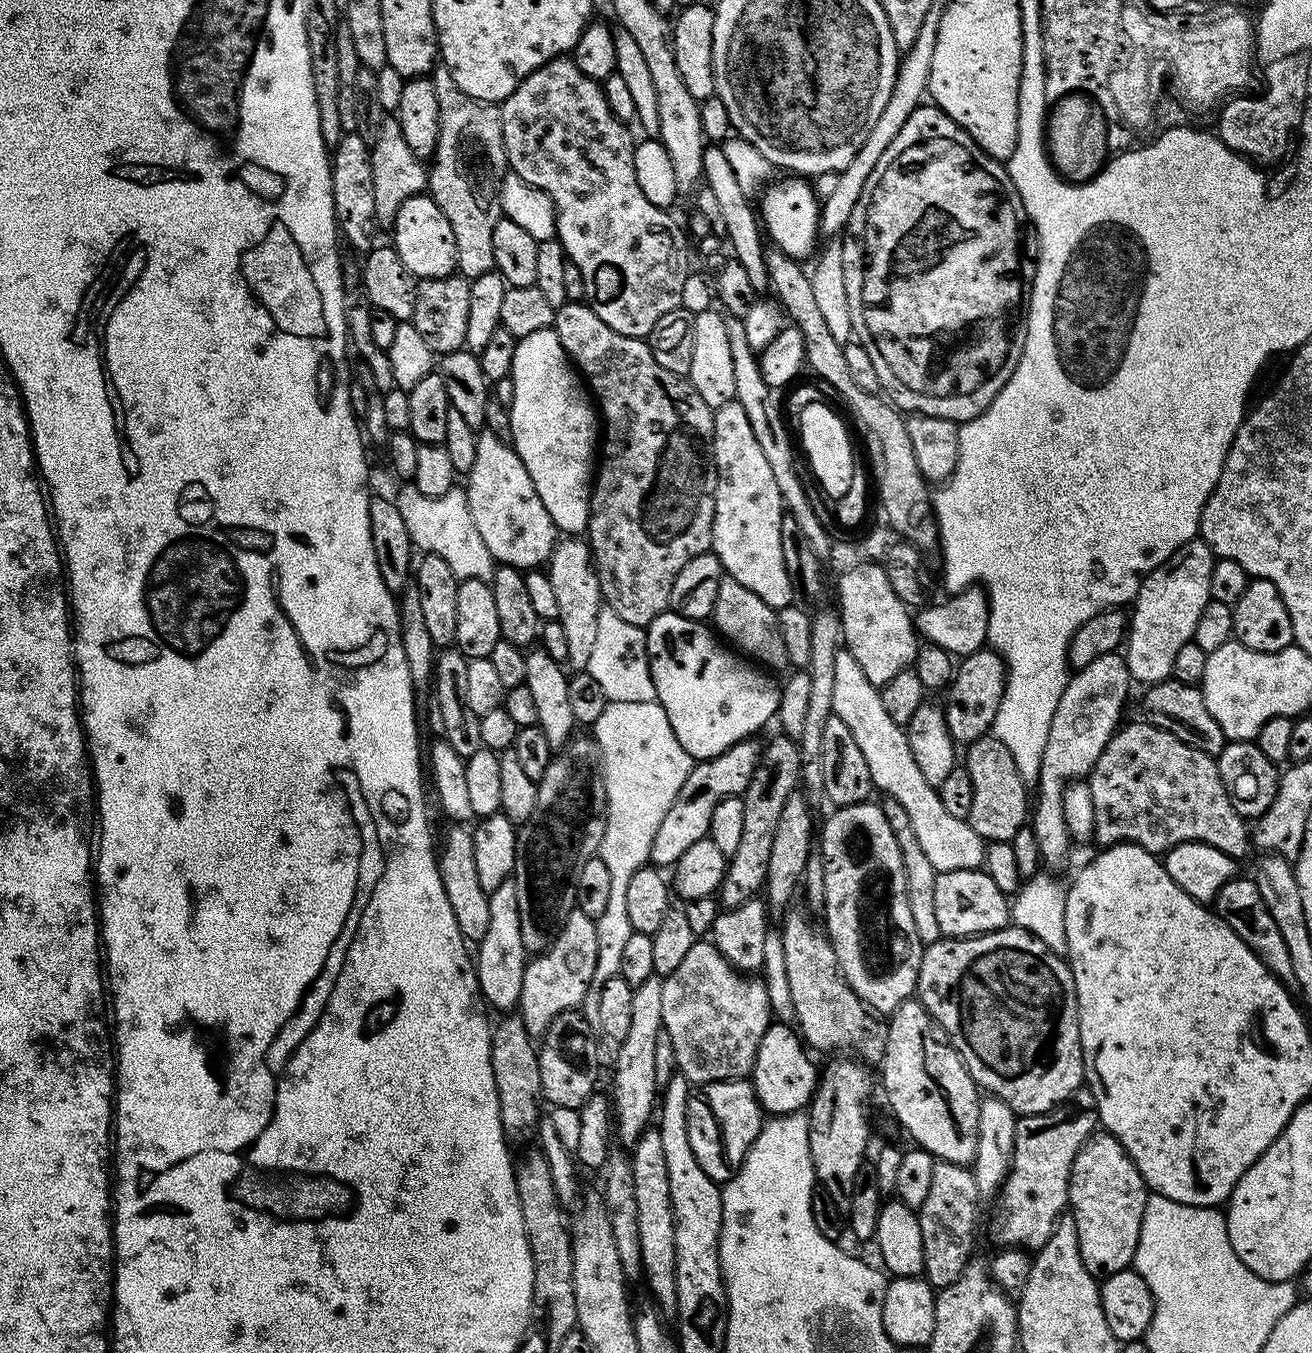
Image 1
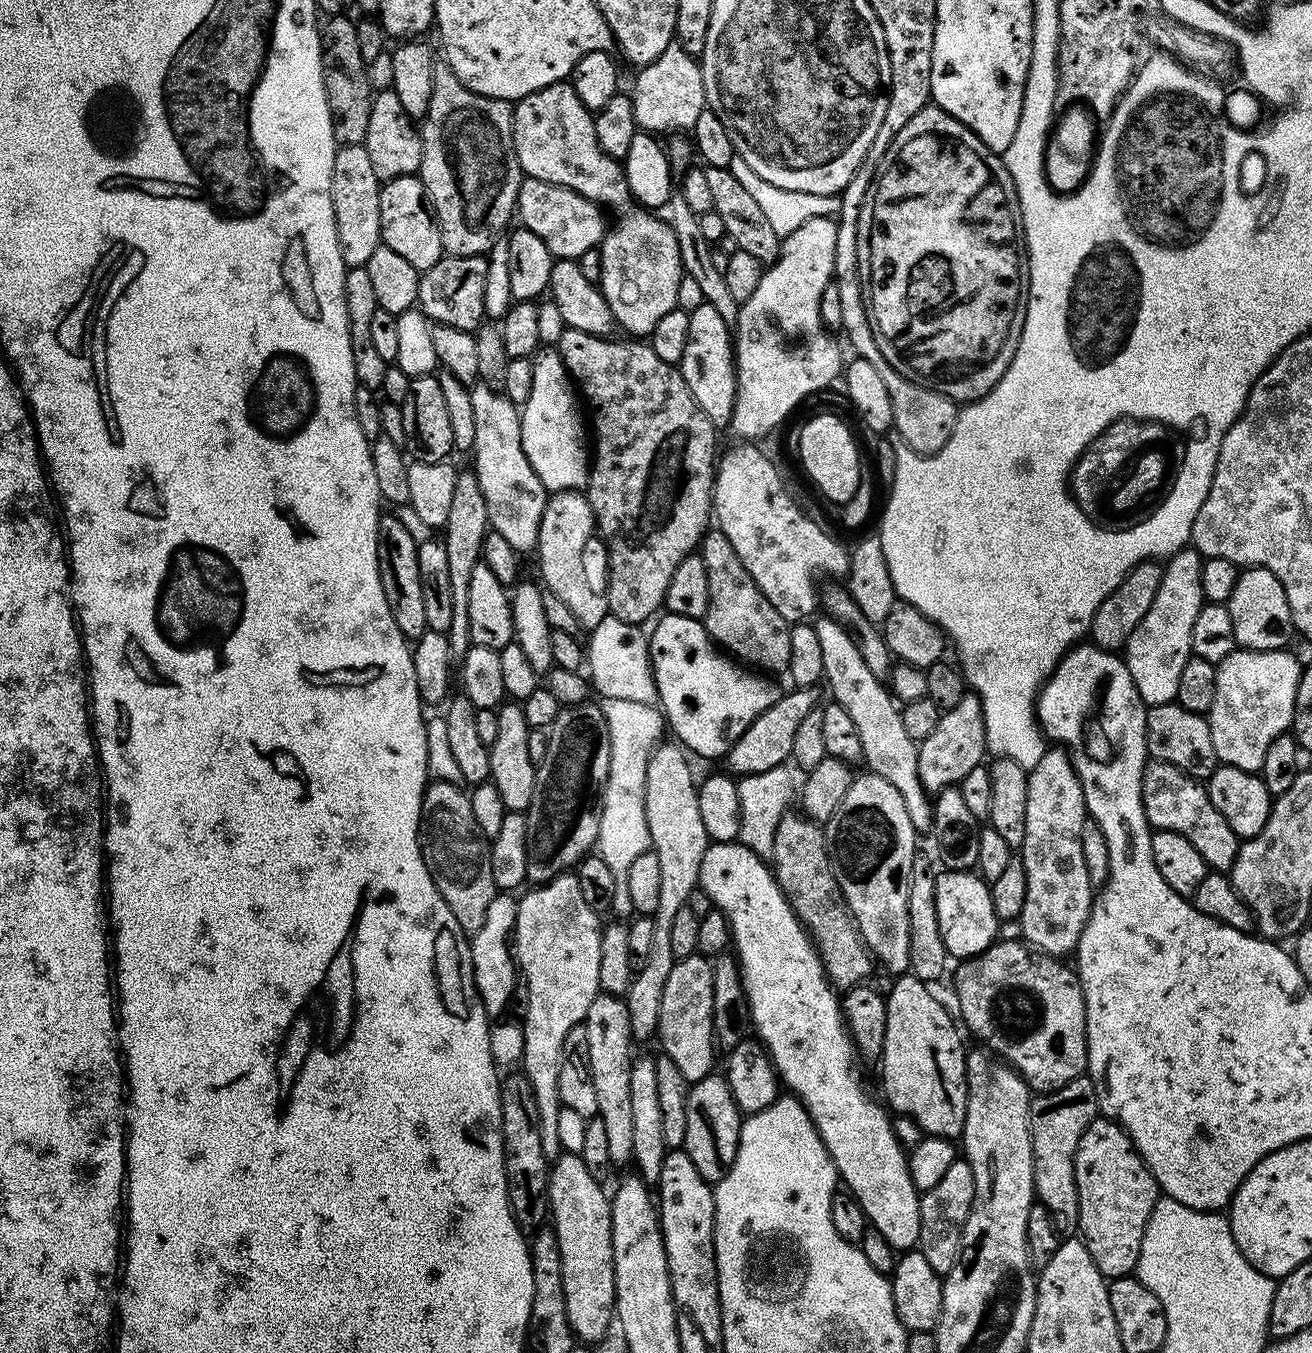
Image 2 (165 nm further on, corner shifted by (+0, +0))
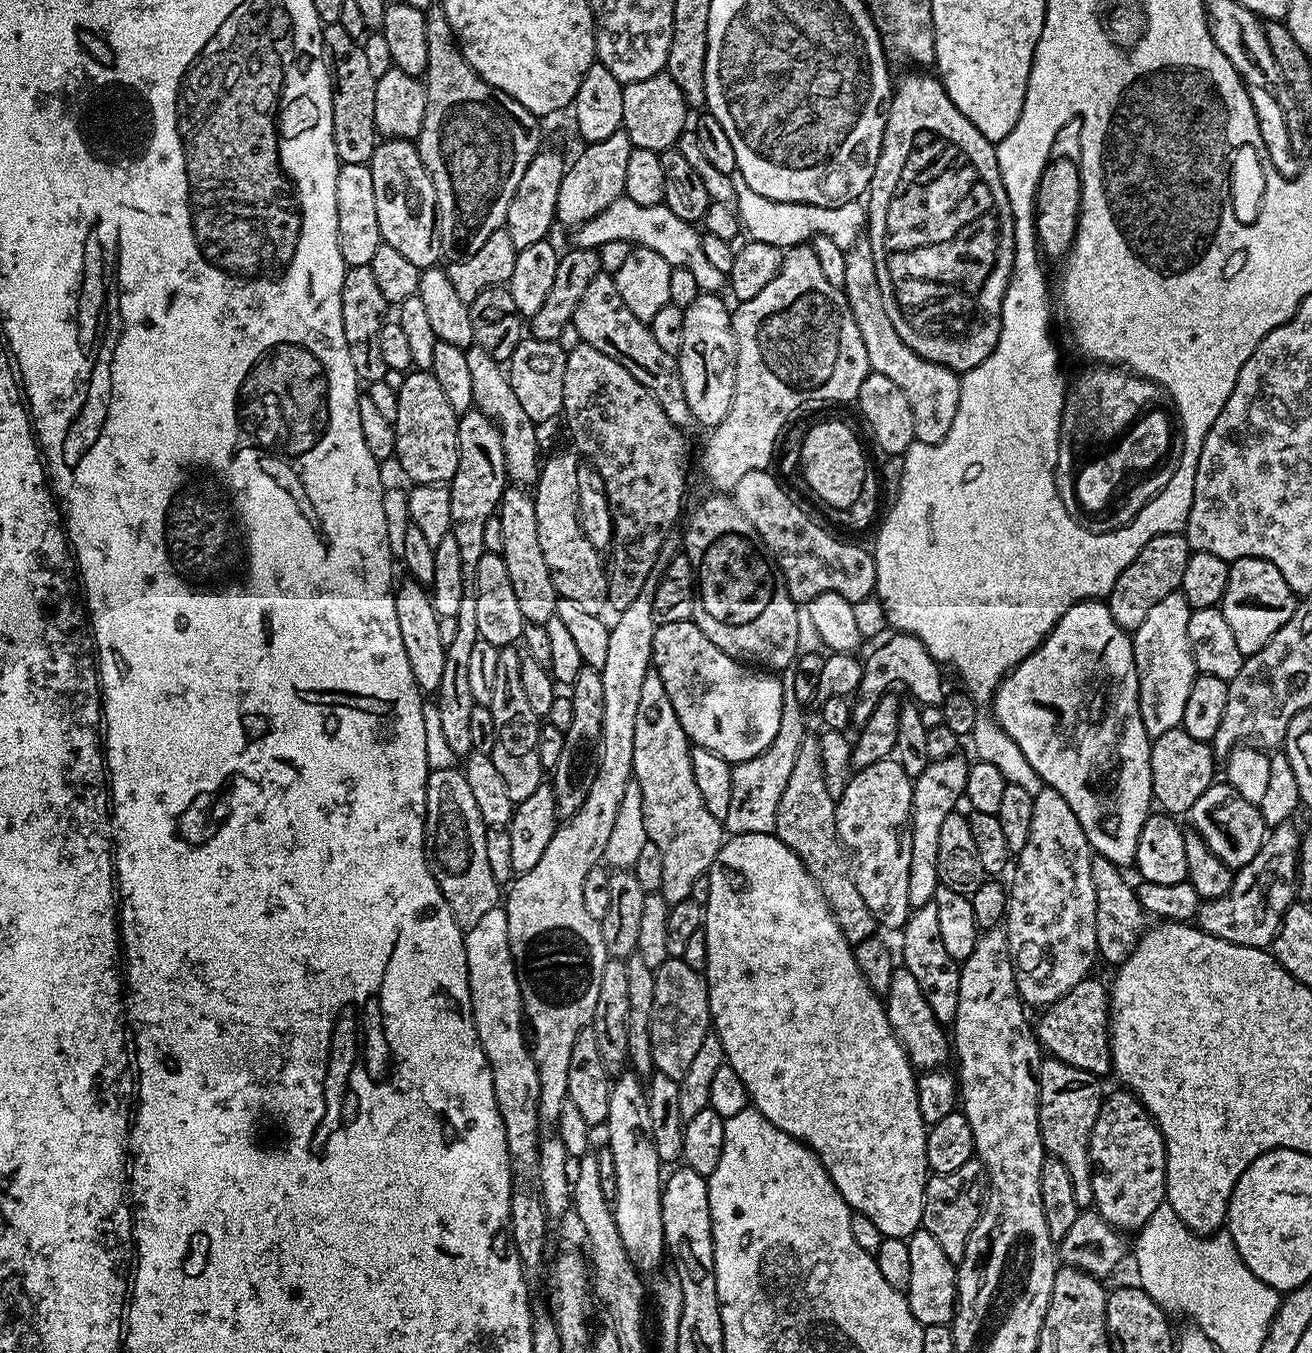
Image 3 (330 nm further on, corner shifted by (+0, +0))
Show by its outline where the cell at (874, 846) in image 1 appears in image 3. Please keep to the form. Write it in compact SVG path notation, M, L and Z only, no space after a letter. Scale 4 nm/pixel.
M889 758L886 760L879 760L878 762L874 762L874 766L866 766L865 768L859 769L859 771L849 779L846 790L842 794L842 798L836 801L836 835L839 836L840 840L844 843L844 847L850 857L850 863L854 869L858 891L862 893L862 898L866 902L866 906L870 906L870 914L874 914L877 925L879 925L881 929L903 929L912 911L912 907L910 906L910 894L908 894L910 887L910 842L912 841L912 834L909 828L912 822L912 781L913 779L907 776L906 771L904 771L897 759Z

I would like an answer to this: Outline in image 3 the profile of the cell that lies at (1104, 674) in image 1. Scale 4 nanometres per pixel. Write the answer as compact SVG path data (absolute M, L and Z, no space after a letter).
M1044 786L1041 787L1039 794L1034 796L1034 818L1030 822L1030 838L1026 838L1026 846L1022 846L1018 860L1020 860L1020 865L1017 866L1016 873L1012 876L1012 884L1010 883L1008 893L1008 915L1006 917L1008 945L1012 955L1012 963L1016 965L1016 990L1020 999L1024 1001L1025 1005L1032 1007L1033 1004L1036 1010L1043 1010L1049 1004L1058 1002L1058 998L1062 998L1071 988L1078 986L1078 982L1085 980L1091 973L1088 971L1091 970L1092 963L1098 960L1096 951L1096 899L1094 898L1094 886L1097 883L1090 879L1094 872L1094 866L1092 866L1094 853L1082 830L1082 822L1078 822L1078 818L1074 818L1074 810L1070 810L1070 802L1066 802L1066 798L1062 798L1062 794L1058 794L1058 790Z

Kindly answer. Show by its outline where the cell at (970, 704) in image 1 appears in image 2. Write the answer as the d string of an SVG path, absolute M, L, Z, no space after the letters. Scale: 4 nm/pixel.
M966 694L952 709L941 711L938 726L934 726L930 738L919 741L916 749L918 774L925 792L939 794L945 788L959 785L960 780L970 774L970 770L985 763L984 756L986 757L987 752L982 702L975 694Z

